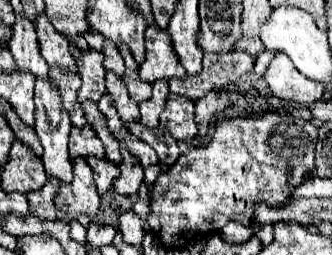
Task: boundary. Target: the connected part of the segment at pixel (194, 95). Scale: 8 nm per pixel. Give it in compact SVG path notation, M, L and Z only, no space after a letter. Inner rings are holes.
M203 53L203 69L197 73L197 77L185 77L185 79L173 79L169 81L169 89L177 95L185 95L189 99L199 99L211 89L225 87L233 83L243 73L251 71L255 65L255 59L251 59L247 53Z

